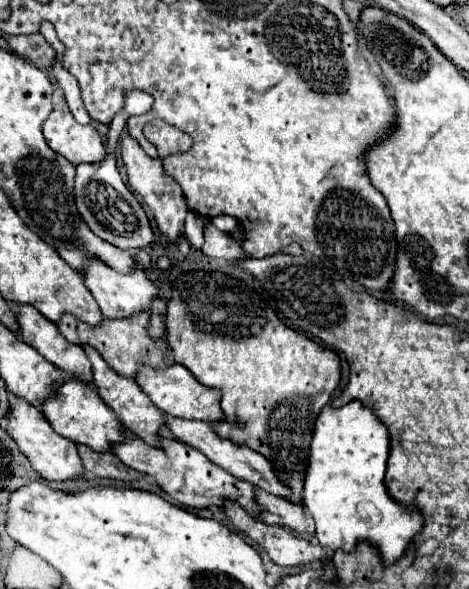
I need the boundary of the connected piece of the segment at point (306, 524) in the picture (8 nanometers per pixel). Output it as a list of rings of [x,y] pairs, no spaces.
[[[255,487],[255,491],[257,491],[257,503],[261,503],[259,519],[263,523],[289,527],[297,533],[315,533],[315,523],[307,515],[303,505],[291,503],[287,499],[277,499],[275,495],[259,491],[257,487]]]

